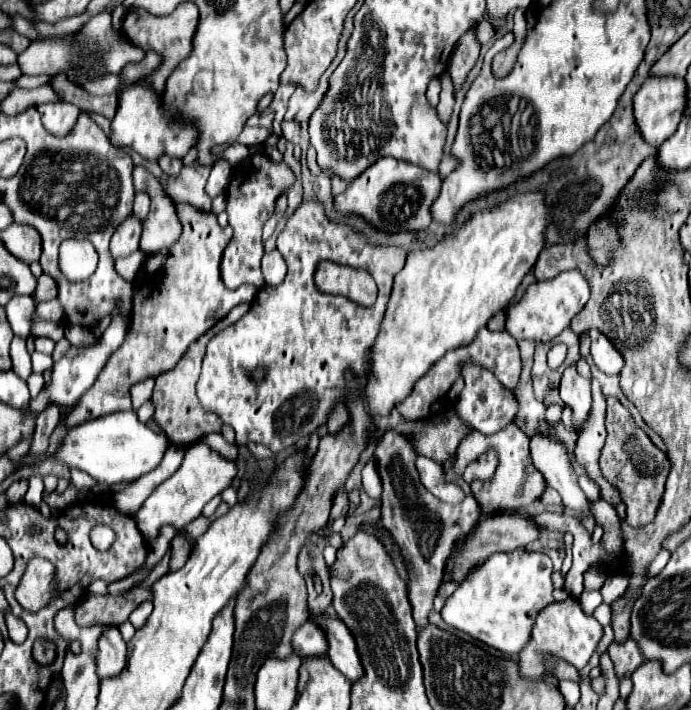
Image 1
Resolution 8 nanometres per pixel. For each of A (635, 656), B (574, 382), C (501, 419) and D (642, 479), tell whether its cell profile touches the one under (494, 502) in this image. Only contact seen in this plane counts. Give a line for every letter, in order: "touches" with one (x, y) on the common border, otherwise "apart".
A: apart
B: apart
C: touches (491, 433)
D: apart

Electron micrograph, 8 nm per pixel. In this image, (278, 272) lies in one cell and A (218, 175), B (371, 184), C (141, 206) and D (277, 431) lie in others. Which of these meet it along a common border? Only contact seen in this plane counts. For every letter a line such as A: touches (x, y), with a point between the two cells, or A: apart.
A: apart
B: apart
C: apart
D: touches (286, 269)

